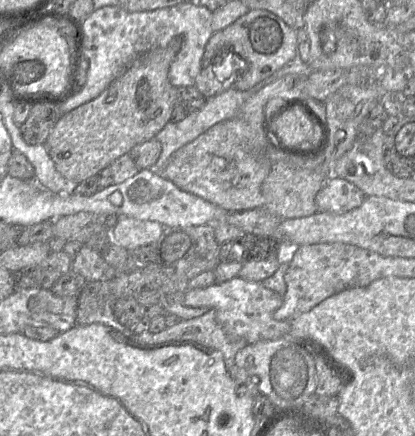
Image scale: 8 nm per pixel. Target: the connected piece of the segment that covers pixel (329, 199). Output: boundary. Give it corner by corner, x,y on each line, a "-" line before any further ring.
327,176
316,195
317,210
343,214
360,206
366,195
351,182
337,176

